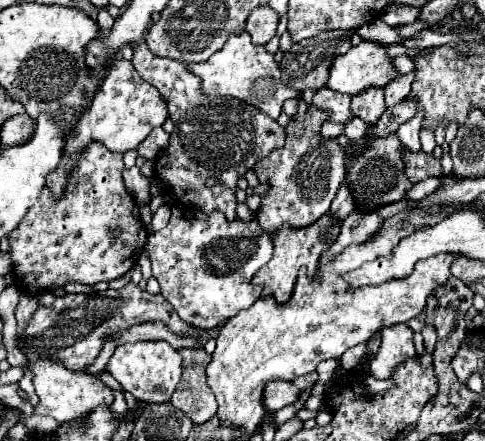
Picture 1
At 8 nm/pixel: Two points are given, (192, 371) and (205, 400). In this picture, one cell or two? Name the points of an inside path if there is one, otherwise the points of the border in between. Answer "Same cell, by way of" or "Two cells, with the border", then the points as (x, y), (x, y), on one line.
Same cell, by way of (197, 386)

